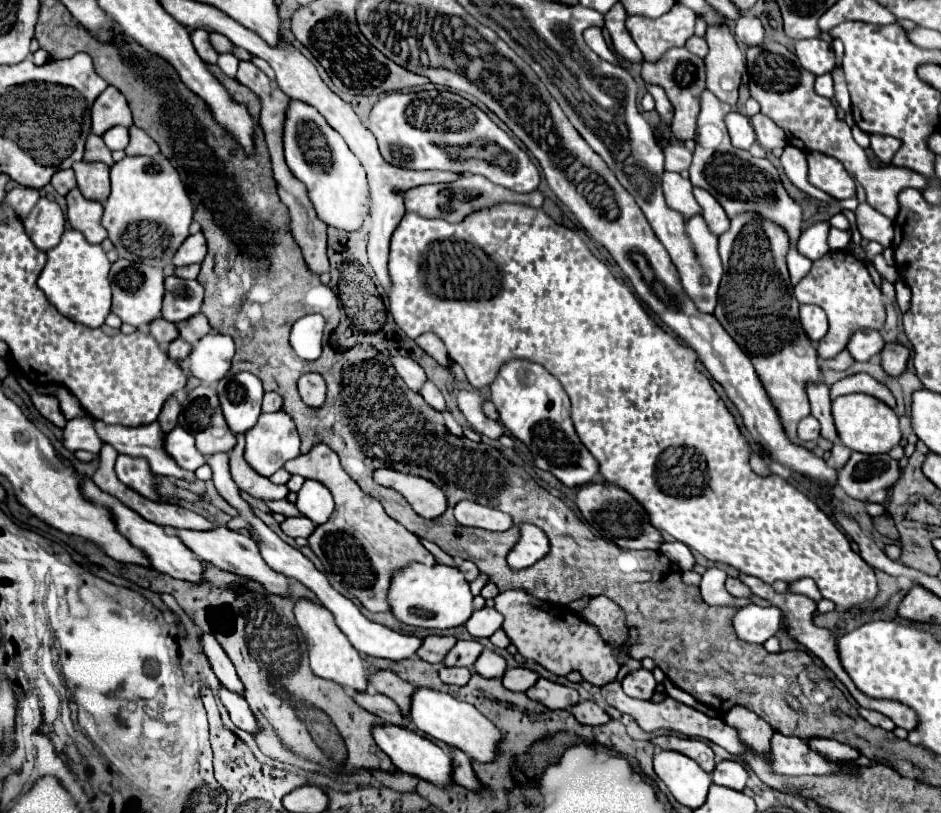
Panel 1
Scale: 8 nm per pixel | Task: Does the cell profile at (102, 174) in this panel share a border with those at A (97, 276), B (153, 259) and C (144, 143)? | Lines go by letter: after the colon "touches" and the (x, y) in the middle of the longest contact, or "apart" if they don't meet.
A: apart
B: touches (109, 185)
C: apart

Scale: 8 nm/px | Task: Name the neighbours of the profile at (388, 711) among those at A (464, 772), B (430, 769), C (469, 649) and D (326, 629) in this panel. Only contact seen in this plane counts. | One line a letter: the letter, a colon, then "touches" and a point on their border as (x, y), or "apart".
A: apart
B: touches (396, 725)
C: apart
D: touches (358, 691)

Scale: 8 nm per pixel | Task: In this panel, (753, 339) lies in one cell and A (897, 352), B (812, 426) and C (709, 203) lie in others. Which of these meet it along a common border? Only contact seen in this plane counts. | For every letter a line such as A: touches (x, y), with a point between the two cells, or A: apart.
A: apart
B: touches (796, 431)
C: touches (726, 230)

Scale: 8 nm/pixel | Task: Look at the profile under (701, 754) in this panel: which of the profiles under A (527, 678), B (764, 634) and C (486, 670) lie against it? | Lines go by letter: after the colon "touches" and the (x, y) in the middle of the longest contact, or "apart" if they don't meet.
A: apart
B: apart
C: apart

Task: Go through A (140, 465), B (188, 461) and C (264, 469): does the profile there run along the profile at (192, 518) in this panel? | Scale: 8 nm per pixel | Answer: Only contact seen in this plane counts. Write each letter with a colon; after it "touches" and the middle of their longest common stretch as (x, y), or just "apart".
A: touches (140, 493)
B: apart
C: apart

